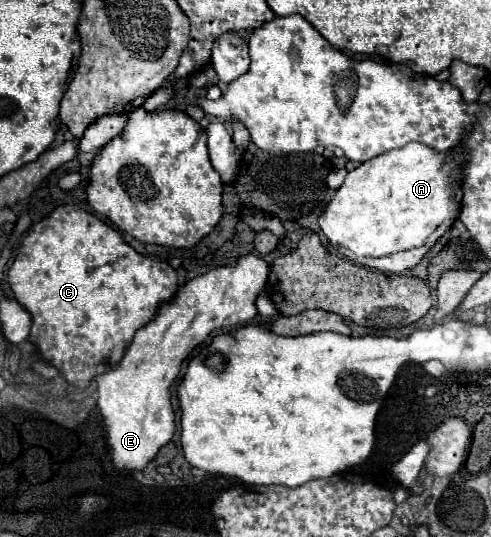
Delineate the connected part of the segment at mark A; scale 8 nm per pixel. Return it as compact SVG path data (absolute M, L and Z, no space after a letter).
M408 143L406 147L378 155L346 175L342 187L336 191L336 195L330 199L330 203L318 217L318 225L326 235L328 243L344 259L382 273L408 271L422 261L422 257L452 227L452 223L460 213L460 201L462 201L462 187L458 185L460 163L462 155L458 155L458 151L436 153L422 143Z

